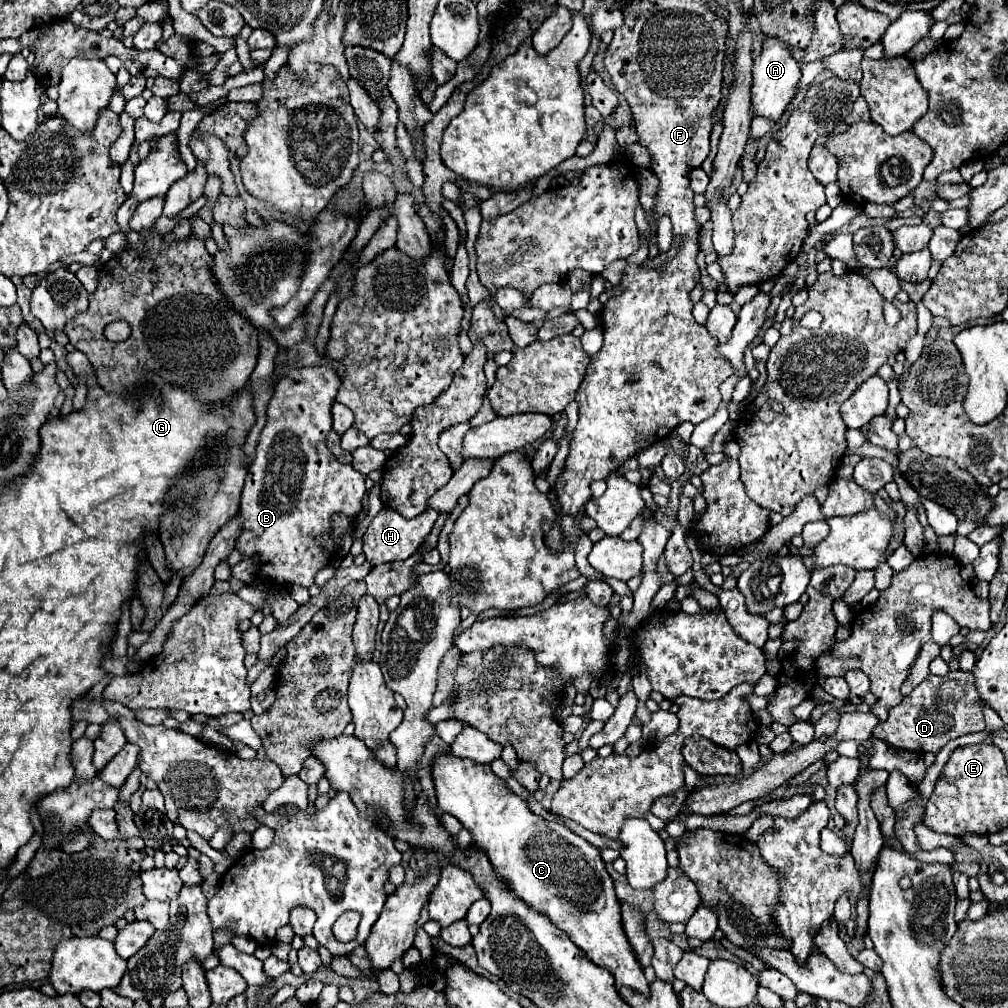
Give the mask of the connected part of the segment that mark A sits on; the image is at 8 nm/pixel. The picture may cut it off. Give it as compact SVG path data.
M766 37L762 43L762 53L754 57L754 83L752 83L752 111L760 117L778 121L788 103L794 97L796 83L800 81L800 63L792 57L790 49L784 41L778 41L774 37Z

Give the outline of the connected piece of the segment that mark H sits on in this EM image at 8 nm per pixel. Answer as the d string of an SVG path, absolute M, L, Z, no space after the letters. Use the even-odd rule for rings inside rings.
M384 507L372 519L372 523L370 523L370 527L366 529L366 535L364 535L364 555L366 555L368 563L370 565L382 565L382 563L408 559L424 543L426 535L430 533L430 529L436 523L436 519L438 519L436 511L424 511L414 519L404 519L400 513Z

